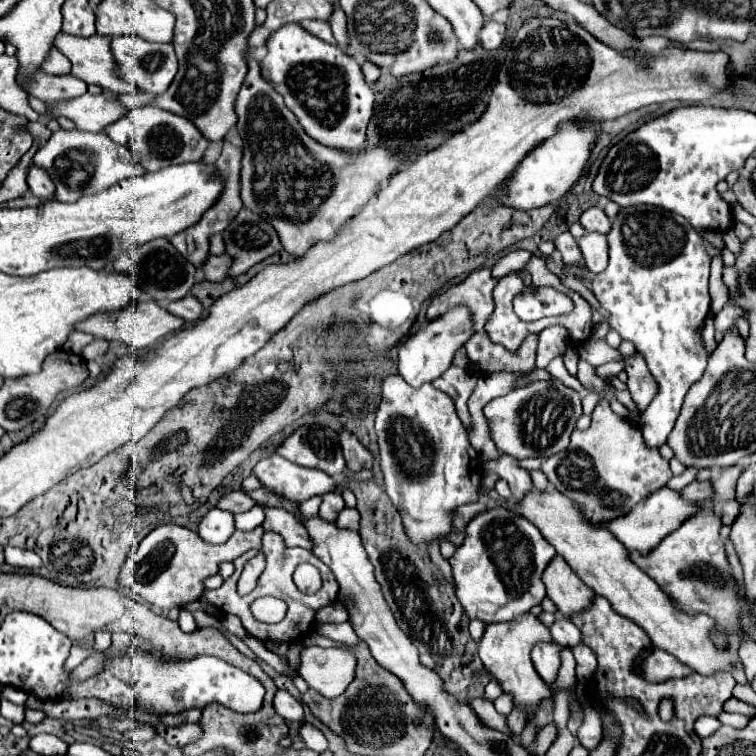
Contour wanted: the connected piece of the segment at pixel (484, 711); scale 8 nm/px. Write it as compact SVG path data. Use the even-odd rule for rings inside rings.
M474 698L474 700L470 702L470 706L472 706L472 710L478 714L478 718L480 718L486 726L490 726L490 728L494 728L494 730L500 730L500 732L508 734L506 716L500 716L500 712L496 712L492 700Z

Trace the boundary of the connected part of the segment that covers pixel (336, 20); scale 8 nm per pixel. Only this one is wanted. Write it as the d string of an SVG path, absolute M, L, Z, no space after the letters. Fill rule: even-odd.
M334 3L334 12L330 17L331 29L338 46L345 49L348 45L347 20L344 11L338 3Z

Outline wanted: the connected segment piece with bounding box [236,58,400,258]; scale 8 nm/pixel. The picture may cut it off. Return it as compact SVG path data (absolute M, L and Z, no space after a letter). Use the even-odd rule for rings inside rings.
M248 58L248 74L244 86L236 98L236 114L238 114L238 130L244 140L244 156L242 156L242 202L248 210L268 220L280 234L284 250L302 258L308 248L324 238L332 238L346 220L350 220L356 210L360 210L378 190L380 182L390 178L400 164L400 158L394 158L384 148L362 150L358 154L346 154L342 150L334 150L312 140L296 116L286 108L280 94L260 78L260 66L252 58Z

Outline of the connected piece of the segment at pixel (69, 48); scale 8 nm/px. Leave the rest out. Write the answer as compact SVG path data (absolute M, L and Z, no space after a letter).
M58 32L54 46L72 62L72 72L88 84L98 84L104 90L118 94L140 92L134 84L124 82L116 72L116 62L110 52L110 38L94 34L90 38Z

